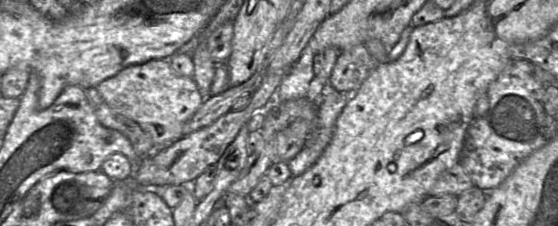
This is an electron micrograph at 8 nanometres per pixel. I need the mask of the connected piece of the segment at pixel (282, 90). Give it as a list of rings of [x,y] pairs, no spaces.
[[[306,46],[298,60],[285,72],[285,75],[271,96],[271,101],[287,101],[306,97],[313,72],[314,52]]]

